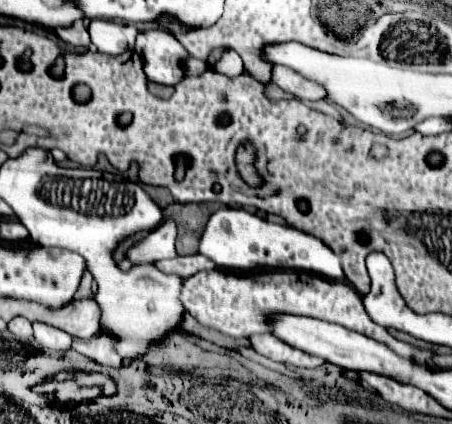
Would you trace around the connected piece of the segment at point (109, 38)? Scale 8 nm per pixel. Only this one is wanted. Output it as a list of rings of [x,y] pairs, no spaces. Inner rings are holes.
[[[92,19],[88,25],[88,33],[96,49],[108,55],[118,55],[126,49],[134,49],[134,39],[138,35],[134,25],[104,19]]]

